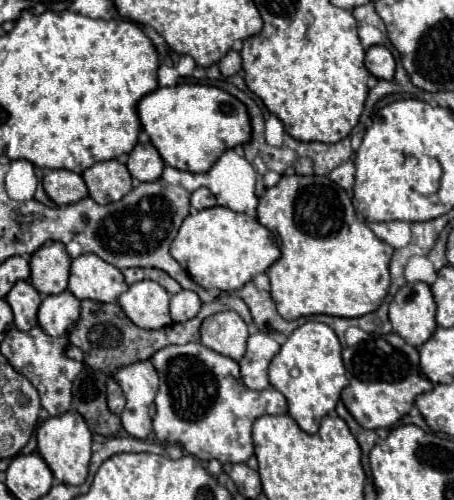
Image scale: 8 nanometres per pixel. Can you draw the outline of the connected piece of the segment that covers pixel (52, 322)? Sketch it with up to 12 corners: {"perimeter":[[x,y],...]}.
{"perimeter":[[70,290],[46,296],[40,328],[54,338],[68,334],[80,316]]}

